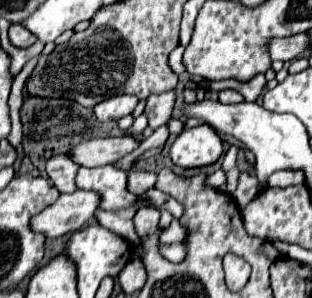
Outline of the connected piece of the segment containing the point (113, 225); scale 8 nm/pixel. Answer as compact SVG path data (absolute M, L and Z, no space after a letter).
M129 207L129 209L121 209L121 211L103 211L101 213L97 211L95 217L99 219L99 223L111 231L115 231L117 235L121 235L123 239L127 239L129 243L137 245L137 235L133 231L133 225L131 225L131 217L133 213L137 211L137 207Z

